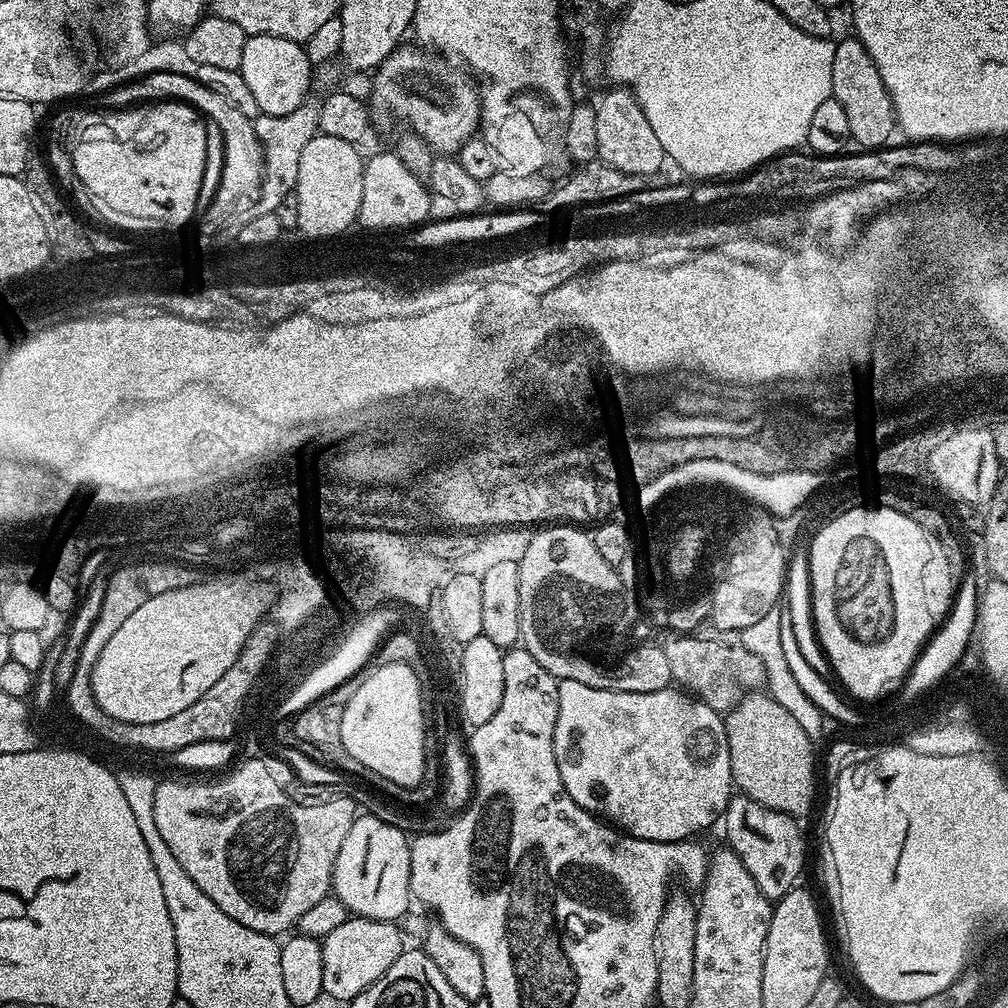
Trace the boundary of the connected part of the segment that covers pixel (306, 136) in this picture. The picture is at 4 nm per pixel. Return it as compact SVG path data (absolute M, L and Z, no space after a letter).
M309 98L298 110L290 110L290 114L281 116L259 115L252 121L258 138L264 143L264 182L258 205L260 212L275 212L286 198L286 194L295 192L298 182L298 162L302 159L302 150L306 150L306 142L318 135L320 126L320 109L317 101Z

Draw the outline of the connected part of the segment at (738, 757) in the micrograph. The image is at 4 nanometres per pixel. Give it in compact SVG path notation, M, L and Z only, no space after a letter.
M753 690L727 712L723 721L733 785L770 810L803 818L816 800L818 760L812 757L814 740L798 726L797 719L767 691Z

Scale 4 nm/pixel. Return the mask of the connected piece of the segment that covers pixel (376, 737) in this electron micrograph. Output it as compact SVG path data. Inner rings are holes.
M399 662L396 665L382 666L374 679L366 676L356 684L354 698L346 706L346 714L342 714L342 746L350 750L353 758L358 758L366 770L374 770L374 774L382 774L382 778L390 778L390 782L398 782L403 788L420 788L424 780L424 713L419 678L410 665Z

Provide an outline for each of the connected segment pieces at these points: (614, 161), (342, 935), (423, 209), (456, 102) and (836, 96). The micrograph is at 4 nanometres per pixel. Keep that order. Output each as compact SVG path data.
M612 86L609 89L600 104L595 105L598 159L628 176L643 178L654 175L666 164L662 142L658 142L654 130L650 130L650 122L646 122L646 114L642 114L642 106L631 88Z
M352 916L342 926L330 930L330 934L322 937L322 986L323 995L332 1000L350 1002L362 990L366 990L406 950L404 936L396 929L391 920L367 920L361 916Z
M395 151L380 152L377 156L368 156L364 162L362 178L362 206L359 223L368 228L406 228L419 226L429 219L433 199L425 181L419 180L396 157Z
M423 46L415 47L395 48L371 73L371 115L377 121L401 120L432 147L433 153L459 153L463 144L477 135L482 124L480 89L467 71L459 72L455 68L457 65L451 59Z
M848 34L845 40L835 41L834 63L830 69L832 83L831 99L837 100L846 110L846 119L850 126L850 134L854 134L857 145L864 150L875 150L885 147L897 131L894 102L882 82L882 74L878 74L878 66L874 66L874 58L857 40L855 35Z

